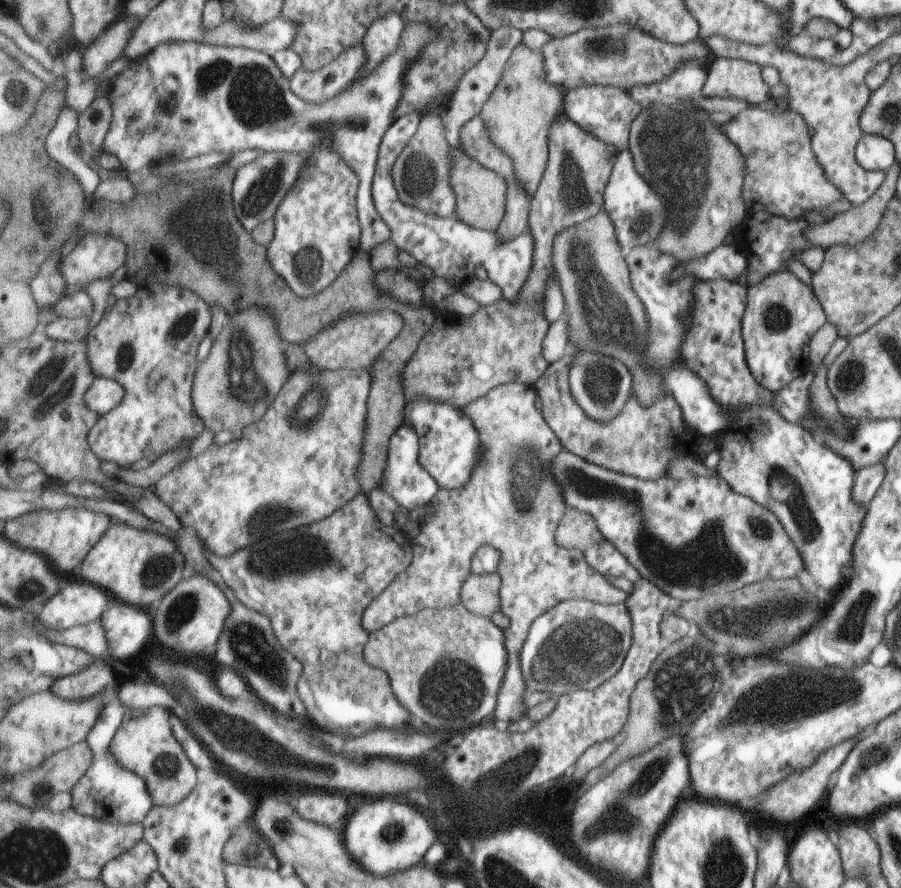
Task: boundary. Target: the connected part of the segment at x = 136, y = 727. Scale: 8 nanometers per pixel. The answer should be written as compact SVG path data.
M152 706L150 709L143 710L127 709L122 727L110 744L110 753L114 755L114 758L126 769L131 769L145 780L151 800L154 802L154 807L177 806L194 791L198 783L197 766L191 762L182 743L174 735L171 714L170 710L160 706Z

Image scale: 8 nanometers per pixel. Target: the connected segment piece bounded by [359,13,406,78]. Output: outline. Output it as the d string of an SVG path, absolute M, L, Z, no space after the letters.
M387 13L370 26L362 42L362 47L366 52L366 61L359 78L370 75L399 48L405 28L405 21L399 13Z

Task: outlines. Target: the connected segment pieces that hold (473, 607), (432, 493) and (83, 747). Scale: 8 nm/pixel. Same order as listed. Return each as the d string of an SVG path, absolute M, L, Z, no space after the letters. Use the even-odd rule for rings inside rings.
M497 572L488 575L473 573L463 585L461 603L472 613L487 619L504 610L505 579Z
M403 422L389 441L388 461L382 480L379 482L379 488L409 512L427 506L440 491L438 480L435 480L435 477L431 476L426 468L423 468L420 455L421 440L419 433L411 423Z
M88 740L74 744L61 752L55 753L39 768L13 777L13 780L11 780L13 792L6 793L7 797L25 807L29 806L34 813L42 813L47 810L49 801L53 797L56 797L60 792L70 791L79 784L81 778L91 768L93 761L94 752Z

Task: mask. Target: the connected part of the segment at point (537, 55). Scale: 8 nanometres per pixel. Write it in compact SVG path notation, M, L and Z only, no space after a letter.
M523 42L513 51L512 62L505 65L505 70L495 92L483 106L479 116L487 128L490 145L501 149L512 160L516 178L529 197L534 197L542 178L546 174L550 159L550 128L554 120L564 112L565 90L559 85L551 84L546 79L545 57L541 52L530 49Z

